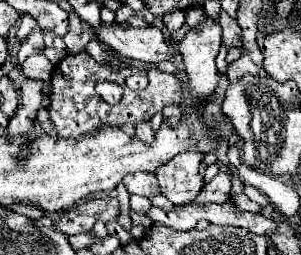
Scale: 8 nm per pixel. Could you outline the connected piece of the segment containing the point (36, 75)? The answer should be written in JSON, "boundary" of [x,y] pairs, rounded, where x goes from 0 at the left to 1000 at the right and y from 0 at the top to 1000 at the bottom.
{"boundary":[[[103,216],[76,239],[76,286],[96,310],[136,310],[136,318],[163,318],[176,294],[176,255],[150,216]]]}

